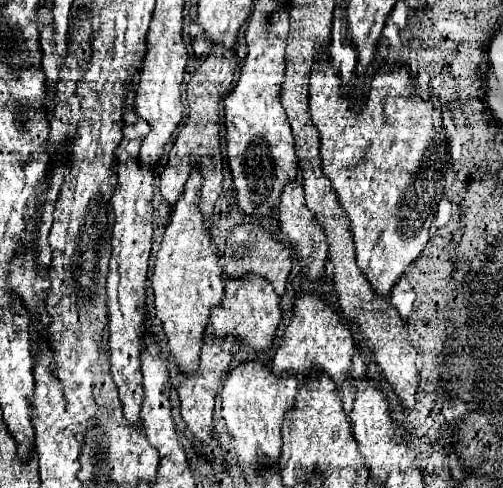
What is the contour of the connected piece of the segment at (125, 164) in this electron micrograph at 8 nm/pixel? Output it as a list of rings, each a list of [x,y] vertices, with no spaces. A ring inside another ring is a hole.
[[[126,100],[122,106],[124,128],[122,142],[116,148],[116,176],[118,186],[112,196],[112,206],[116,214],[116,224],[112,228],[112,256],[110,270],[106,280],[106,306],[108,306],[108,332],[110,332],[110,358],[112,358],[112,376],[118,386],[120,402],[124,416],[130,424],[140,424],[140,404],[142,404],[142,372],[140,372],[140,350],[142,350],[142,332],[144,332],[144,298],[146,298],[146,272],[148,256],[152,246],[152,222],[154,222],[154,172],[140,166],[140,144],[150,132],[148,122],[140,118],[134,110],[132,100]]]

